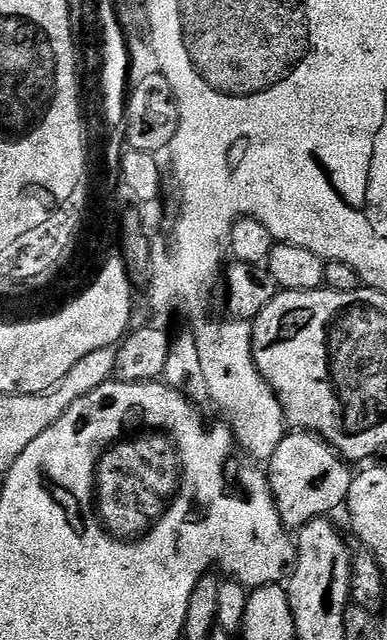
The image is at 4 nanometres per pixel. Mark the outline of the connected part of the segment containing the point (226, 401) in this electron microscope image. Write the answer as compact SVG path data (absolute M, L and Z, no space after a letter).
M199 317L193 326L201 351L201 367L205 370L207 396L212 402L215 400L216 407L227 416L226 424L233 430L238 446L269 459L285 435L283 408L267 380L259 374L252 326L243 319L230 320Z

